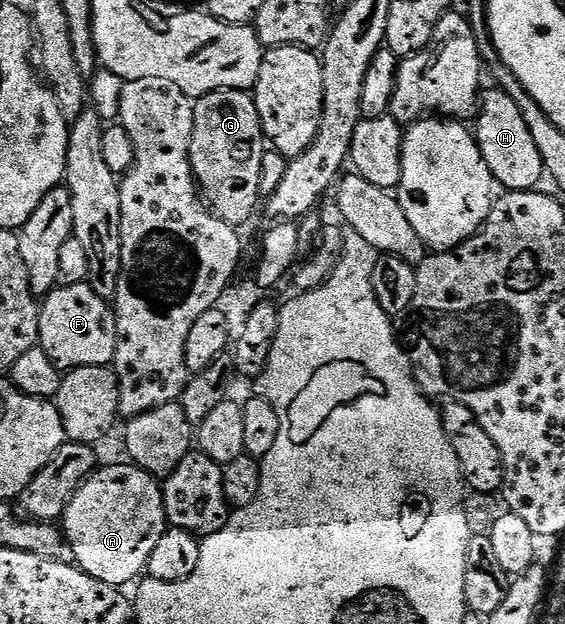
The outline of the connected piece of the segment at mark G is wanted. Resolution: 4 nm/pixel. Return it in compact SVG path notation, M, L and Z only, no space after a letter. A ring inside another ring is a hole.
M215 91L199 96L194 103L194 133L190 141L190 165L192 174L207 206L222 221L241 225L256 211L256 202L262 199L260 178L262 177L262 157L266 150L264 130L258 117L255 98L247 91Z

